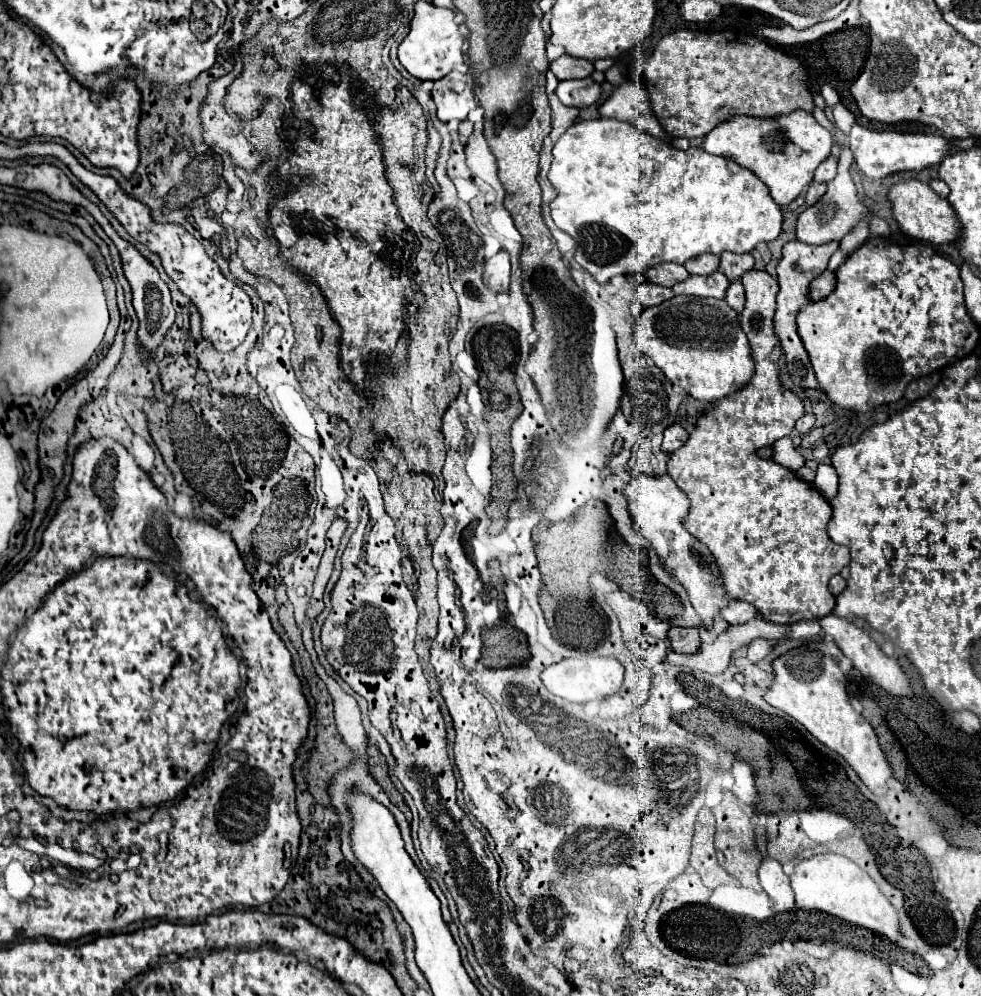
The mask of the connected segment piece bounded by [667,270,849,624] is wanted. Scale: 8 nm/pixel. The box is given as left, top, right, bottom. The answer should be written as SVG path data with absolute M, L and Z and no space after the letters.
M749 270L743 274L741 282L745 286L747 302L739 316L739 324L751 346L755 374L739 392L707 404L707 410L689 432L687 444L669 454L667 474L691 500L691 508L683 524L687 526L687 532L709 548L729 600L745 600L753 604L763 620L775 624L819 620L835 608L835 596L829 592L827 584L831 576L839 574L843 566L849 564L849 550L827 536L831 506L815 484L801 480L793 474L793 470L777 462L767 462L757 456L761 446L773 444L775 440L791 434L797 418L803 416L803 402L795 392L783 386L779 364L771 360L771 352L779 344L773 326L777 280L763 270Z

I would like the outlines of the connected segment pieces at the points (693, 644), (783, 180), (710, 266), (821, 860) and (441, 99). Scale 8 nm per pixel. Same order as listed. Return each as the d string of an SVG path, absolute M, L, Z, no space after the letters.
M671 628L669 642L675 652L683 652L683 654L695 654L701 648L697 628Z
M791 112L777 118L733 116L705 136L703 150L727 156L759 176L779 206L791 204L811 182L815 168L831 154L833 136L811 114Z
M703 254L703 256L695 256L691 260L687 260L687 264L683 264L687 268L689 274L713 274L719 268L719 256L715 254Z
M819 854L811 860L797 862L791 874L791 886L795 892L795 904L803 910L823 910L825 914L837 916L849 924L857 924L887 936L889 940L899 940L899 918L893 904L885 898L873 878L861 870L855 862L841 854Z
M457 70L433 82L431 98L437 106L437 118L441 122L449 122L451 118L465 120L467 114L477 108L471 76Z

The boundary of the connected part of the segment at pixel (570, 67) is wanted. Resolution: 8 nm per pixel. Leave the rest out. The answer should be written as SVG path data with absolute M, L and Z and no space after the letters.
M563 54L555 62L551 62L551 72L559 80L571 80L571 78L587 78L593 72L593 62L581 60L581 58L571 58Z

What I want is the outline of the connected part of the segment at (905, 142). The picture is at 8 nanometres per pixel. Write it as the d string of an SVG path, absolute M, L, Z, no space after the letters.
M859 124L849 134L849 144L859 164L859 170L875 180L883 180L895 172L921 172L927 166L941 164L941 160L955 150L955 146L937 134L899 134L899 132L875 132Z

